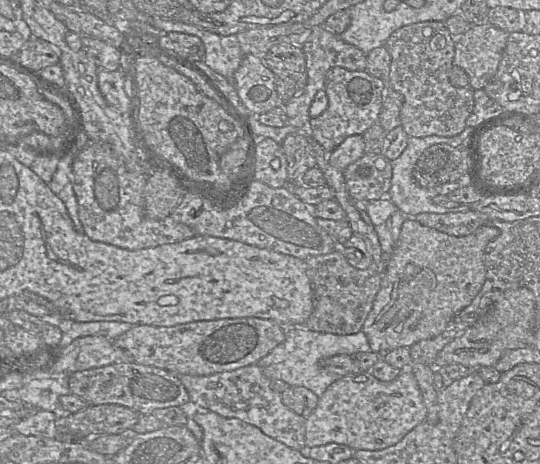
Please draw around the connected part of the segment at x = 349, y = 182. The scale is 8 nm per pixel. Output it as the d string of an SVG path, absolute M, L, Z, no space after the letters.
M364 154L343 174L348 193L357 203L386 198L391 188L391 160L383 154Z

